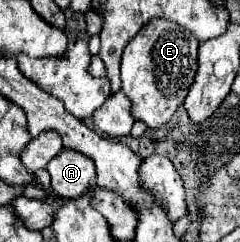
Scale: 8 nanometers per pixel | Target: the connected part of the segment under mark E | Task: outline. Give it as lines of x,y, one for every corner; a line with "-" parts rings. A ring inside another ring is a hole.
151,19
125,47
121,59
123,91
131,101
131,115
143,121
149,129
165,125
187,97
195,77
197,45
193,33
183,25
165,19

